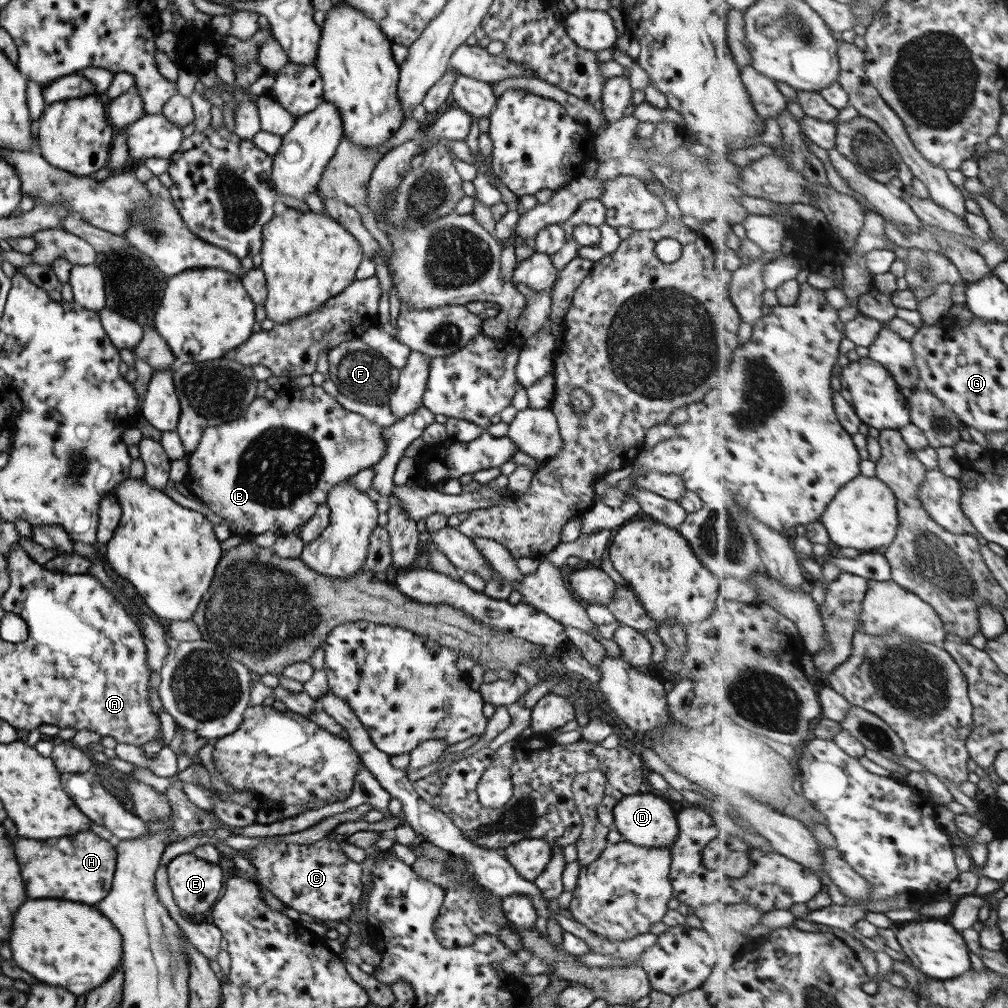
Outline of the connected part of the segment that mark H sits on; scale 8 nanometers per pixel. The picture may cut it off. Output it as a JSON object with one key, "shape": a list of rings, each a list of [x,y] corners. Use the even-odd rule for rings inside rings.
{"shape":[[[78,832],[68,840],[74,844],[70,852],[62,852],[62,848],[58,848],[60,838],[22,838],[14,844],[14,856],[20,866],[22,884],[28,898],[62,898],[86,904],[96,904],[106,898],[116,872],[117,850],[113,841],[102,839],[92,832]]]}

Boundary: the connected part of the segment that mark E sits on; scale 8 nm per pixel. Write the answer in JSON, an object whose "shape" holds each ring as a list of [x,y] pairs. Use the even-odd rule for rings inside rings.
{"shape":[[[193,852],[175,856],[167,865],[173,899],[188,914],[204,914],[220,898],[224,874],[220,865],[210,864]]]}

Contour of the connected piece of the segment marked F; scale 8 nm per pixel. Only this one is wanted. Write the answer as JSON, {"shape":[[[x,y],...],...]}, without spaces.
{"shape":[[[360,339],[342,342],[330,350],[328,362],[329,378],[335,382],[338,392],[354,402],[384,406],[390,402],[391,394],[398,388],[401,369],[392,366],[383,354],[370,348]]]}

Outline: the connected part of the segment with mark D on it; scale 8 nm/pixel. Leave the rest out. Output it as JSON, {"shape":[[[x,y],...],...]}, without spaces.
{"shape":[[[649,789],[622,798],[614,806],[613,817],[621,840],[638,846],[670,848],[674,839],[678,837],[677,817],[670,807],[669,801]]]}

